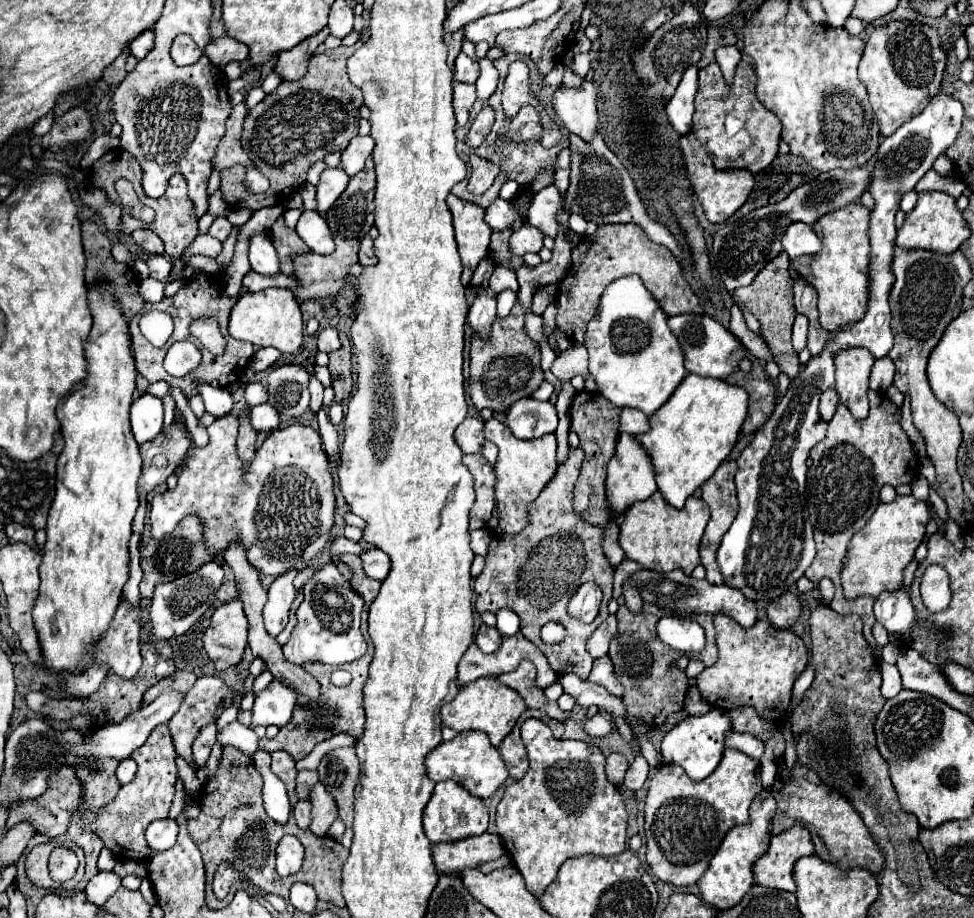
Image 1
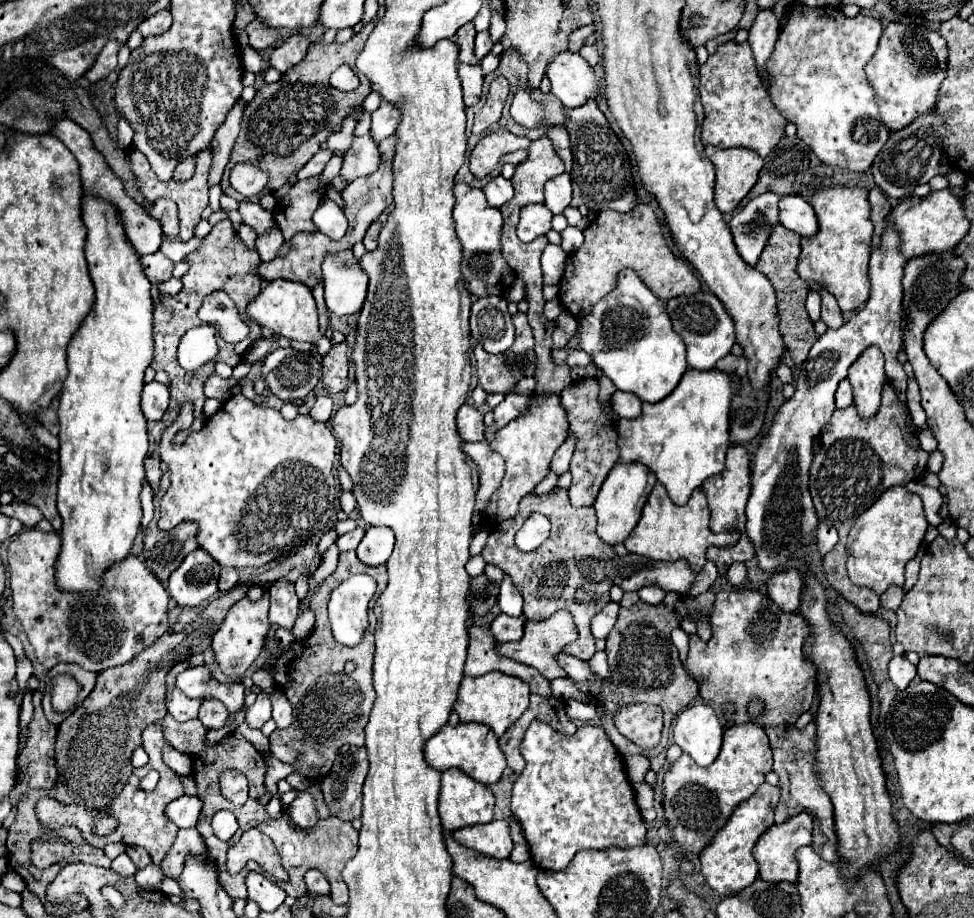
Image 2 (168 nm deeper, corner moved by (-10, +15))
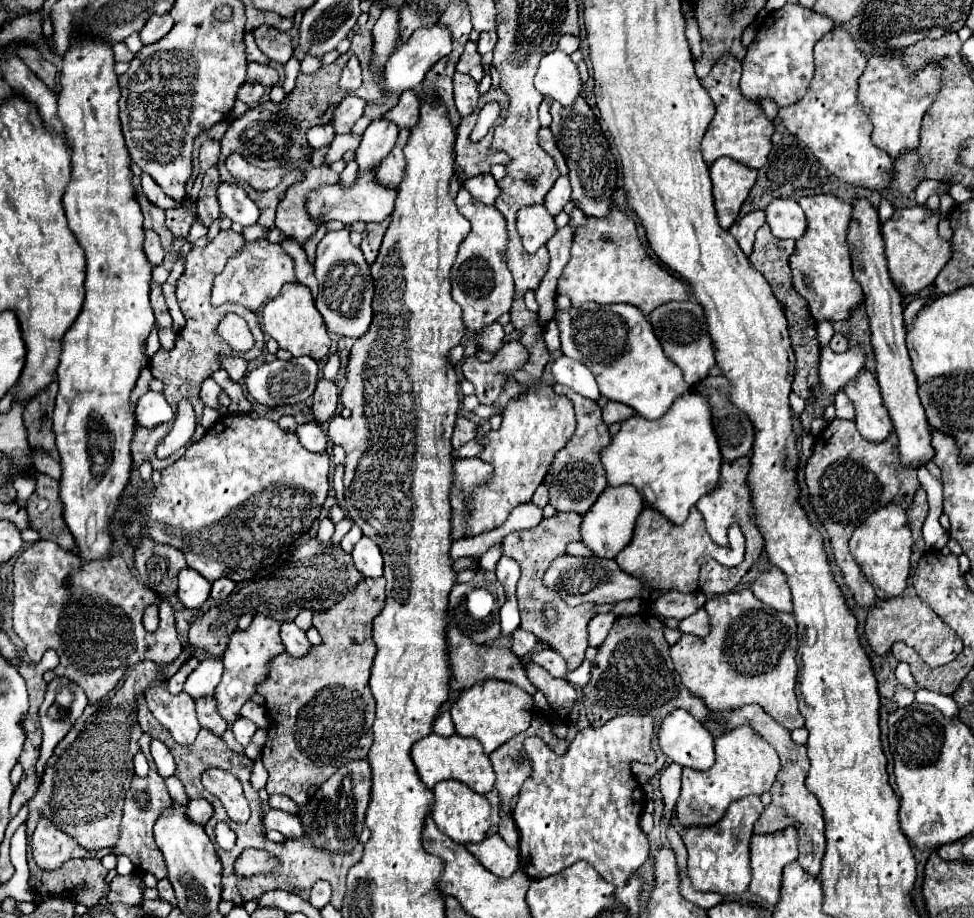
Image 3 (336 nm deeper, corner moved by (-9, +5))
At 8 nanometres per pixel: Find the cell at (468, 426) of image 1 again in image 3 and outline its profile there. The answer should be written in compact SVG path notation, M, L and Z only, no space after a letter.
M458 418L456 426L454 426L454 434L452 434L452 446L460 448L462 444L466 444L474 438L476 438L476 424L468 418Z

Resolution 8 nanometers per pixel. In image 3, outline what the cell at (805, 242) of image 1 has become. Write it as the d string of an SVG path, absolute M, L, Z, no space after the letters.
M772 200L764 210L766 224L770 226L776 238L792 238L798 240L806 230L806 218L802 208L794 200Z

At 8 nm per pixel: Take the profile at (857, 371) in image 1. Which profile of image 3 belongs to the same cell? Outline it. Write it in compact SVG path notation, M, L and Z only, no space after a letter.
M862 370L854 382L846 384L844 392L856 408L854 422L858 426L858 432L870 442L884 442L892 432L892 422L886 414L886 408L882 406L874 374Z

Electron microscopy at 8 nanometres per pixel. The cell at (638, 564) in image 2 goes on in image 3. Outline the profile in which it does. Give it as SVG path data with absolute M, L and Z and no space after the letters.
M564 554L564 556L558 556L556 560L552 560L548 570L544 572L542 582L546 588L556 590L558 596L568 606L578 606L578 604L586 604L586 602L616 604L620 600L630 600L630 598L640 596L640 590L642 590L642 584L634 576L622 572L614 560L602 560L602 558L594 558L594 556L576 558L570 554Z

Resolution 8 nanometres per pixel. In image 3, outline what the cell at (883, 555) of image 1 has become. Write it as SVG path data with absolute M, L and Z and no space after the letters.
M884 506L882 510L870 514L852 534L850 552L858 560L862 572L872 584L880 600L894 598L906 588L910 572L910 554L912 554L912 532L908 528L906 512L900 506Z

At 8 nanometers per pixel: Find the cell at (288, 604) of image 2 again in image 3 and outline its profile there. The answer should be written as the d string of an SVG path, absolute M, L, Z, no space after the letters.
M294 622L282 624L280 634L282 634L282 642L284 642L284 646L286 646L286 652L288 652L290 656L294 656L294 658L304 658L306 654L310 654L312 644L308 642L306 632L300 630Z

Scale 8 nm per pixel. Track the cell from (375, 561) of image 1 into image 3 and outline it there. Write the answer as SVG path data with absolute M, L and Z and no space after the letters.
M362 536L358 540L358 544L352 550L352 558L356 568L366 576L366 578L378 578L382 576L382 568L384 568L384 560L380 554L380 548L366 536Z

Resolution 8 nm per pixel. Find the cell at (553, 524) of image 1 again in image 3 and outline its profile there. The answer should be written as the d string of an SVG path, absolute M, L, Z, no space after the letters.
M558 512L552 518L544 518L536 528L512 532L502 540L504 544L502 554L514 558L522 566L522 576L520 576L518 590L516 590L518 610L522 618L520 628L536 634L544 644L556 650L566 660L568 670L576 670L584 660L584 652L588 648L586 626L590 618L594 616L594 604L582 604L574 608L566 606L566 602L562 602L562 598L558 598L554 590L546 590L542 586L542 574L546 572L546 566L550 566L550 562L558 554L566 554L568 542L580 540L580 522L582 522L580 514Z

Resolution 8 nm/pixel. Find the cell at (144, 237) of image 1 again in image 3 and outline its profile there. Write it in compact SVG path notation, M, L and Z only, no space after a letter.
M186 192L186 198L182 204L184 204L182 208L166 210L166 226L172 230L172 234L176 238L186 238L192 222L196 220L194 218L196 208L194 208L194 200L190 198L190 192Z

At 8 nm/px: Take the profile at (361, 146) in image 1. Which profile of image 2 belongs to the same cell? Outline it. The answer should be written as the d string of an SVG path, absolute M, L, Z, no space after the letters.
M383 100L381 106L375 112L371 112L371 132L369 134L373 136L375 142L381 142L383 138L387 138L395 132L399 120L401 120L399 110L393 104Z

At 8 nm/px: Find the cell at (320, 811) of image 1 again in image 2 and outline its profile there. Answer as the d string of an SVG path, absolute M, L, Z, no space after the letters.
M299 792L297 800L289 806L287 812L289 812L291 820L301 828L315 826L317 820L319 820L319 814L317 814L317 808L315 808L315 798L313 798L311 792Z

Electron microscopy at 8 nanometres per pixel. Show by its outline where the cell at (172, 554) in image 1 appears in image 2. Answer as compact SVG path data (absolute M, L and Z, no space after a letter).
M157 518L151 520L143 534L143 558L147 568L159 580L167 580L169 574L179 568L183 556L199 548L197 532L199 526L195 522L181 522L173 530L161 532L157 528Z

